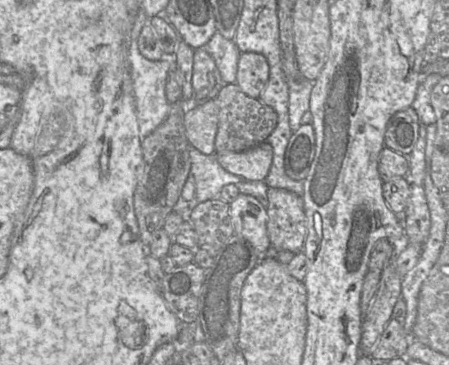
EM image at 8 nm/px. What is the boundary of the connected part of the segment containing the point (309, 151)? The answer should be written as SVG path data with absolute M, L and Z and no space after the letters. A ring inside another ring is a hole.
M312 124L302 125L292 134L284 155L284 169L291 179L306 179L314 159L315 147L315 131Z

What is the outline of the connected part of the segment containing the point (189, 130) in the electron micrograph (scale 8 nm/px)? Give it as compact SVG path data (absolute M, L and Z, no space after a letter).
M215 99L189 110L184 117L187 140L205 155L214 155L218 129L218 107Z

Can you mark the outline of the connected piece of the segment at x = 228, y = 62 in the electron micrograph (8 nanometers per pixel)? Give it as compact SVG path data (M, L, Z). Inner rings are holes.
M216 32L211 39L198 48L211 55L225 84L236 82L238 60L241 52L233 40Z

